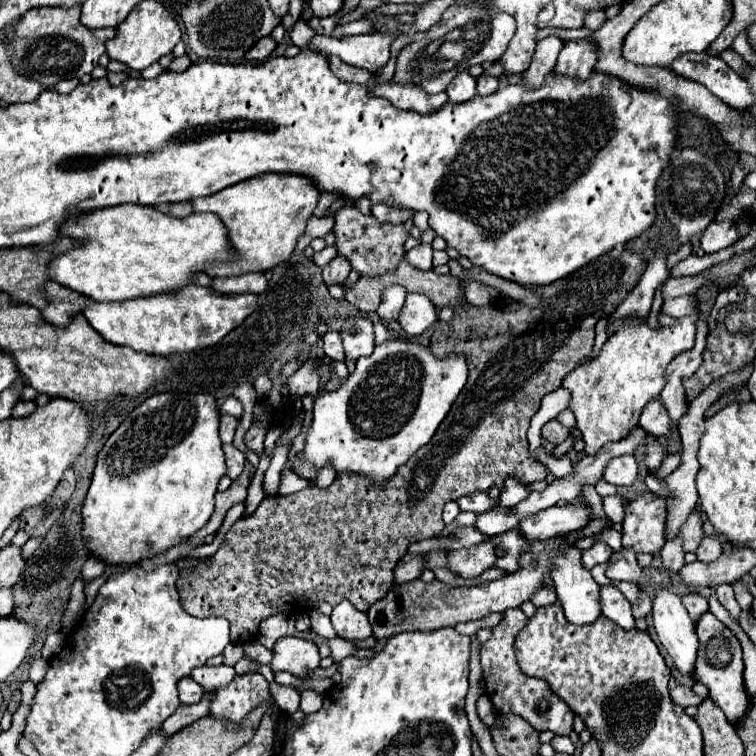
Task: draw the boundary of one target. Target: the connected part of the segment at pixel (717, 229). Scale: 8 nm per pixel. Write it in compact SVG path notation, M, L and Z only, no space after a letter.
M731 220L713 222L701 236L701 248L705 252L717 252L737 242L741 236L737 232L737 226Z

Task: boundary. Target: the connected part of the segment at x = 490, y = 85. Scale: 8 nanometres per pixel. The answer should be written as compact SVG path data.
M481 74L481 76L477 78L477 94L487 96L487 94L491 94L491 92L495 92L495 90L497 90L497 84L499 84L499 80L497 80L495 76Z

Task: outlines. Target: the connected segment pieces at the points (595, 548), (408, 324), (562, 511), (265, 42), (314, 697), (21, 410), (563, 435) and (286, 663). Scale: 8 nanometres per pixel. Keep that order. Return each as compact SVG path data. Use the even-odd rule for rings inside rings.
M595 542L589 550L583 552L583 564L585 564L585 568L593 568L595 564L607 562L611 558L611 554L613 554L613 550L607 544Z
M407 294L407 300L401 308L397 322L409 336L423 334L437 320L435 306L423 294Z
M579 498L567 502L565 506L551 506L539 516L531 516L531 520L523 520L519 530L529 540L549 540L555 536L565 536L573 530L583 530L593 518L593 510L587 502Z
M271 36L261 38L249 52L247 52L247 60L265 60L267 56L271 56L271 52L277 48L277 42Z
M303 690L301 692L301 710L305 714L311 714L311 712L317 712L323 704L323 694L315 692L315 690Z
M19 400L19 402L15 404L15 408L13 408L13 414L11 414L11 416L15 416L15 418L25 418L25 416L33 414L35 410L37 410L37 404L35 404L35 402Z
M557 420L547 422L547 424L543 426L541 434L543 434L543 438L545 438L547 442L551 442L551 444L561 444L561 442L565 442L565 440L569 438L569 430L567 430L563 424L559 424Z
M285 636L273 646L271 670L285 670L293 676L305 676L319 666L319 648L315 642Z

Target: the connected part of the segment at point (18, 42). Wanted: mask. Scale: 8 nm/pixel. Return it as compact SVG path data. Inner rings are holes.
M81 6L65 8L33 8L29 10L19 24L7 28L9 40L13 40L13 64L15 68L31 76L33 80L43 82L45 88L53 88L59 80L81 78L83 74L91 74L97 66L99 56L103 54L103 44L107 38L107 30L91 30L85 28L79 20Z

